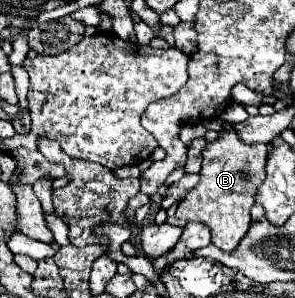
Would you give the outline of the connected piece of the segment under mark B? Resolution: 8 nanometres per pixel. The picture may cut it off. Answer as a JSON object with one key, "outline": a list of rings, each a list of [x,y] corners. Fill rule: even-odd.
{"outline":[[[224,129],[216,141],[206,145],[202,157],[200,183],[178,205],[176,217],[208,225],[212,231],[212,245],[220,247],[222,251],[234,251],[252,223],[250,209],[256,203],[258,185],[266,177],[264,167],[268,159],[268,147],[266,143],[246,145],[232,129]]]}

